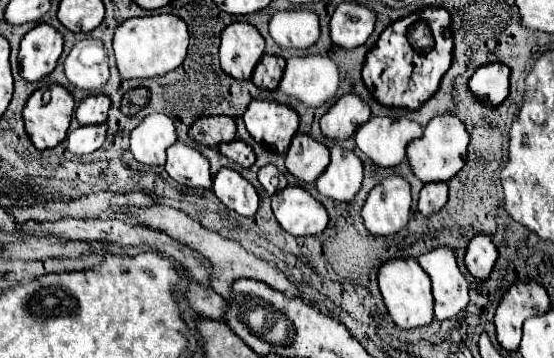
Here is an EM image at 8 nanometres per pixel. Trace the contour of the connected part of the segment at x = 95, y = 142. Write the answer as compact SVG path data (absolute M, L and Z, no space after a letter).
M96 124L96 126L80 126L76 130L70 130L68 132L68 150L72 154L90 154L94 150L98 150L104 140L106 140L106 130L108 130L108 124Z

